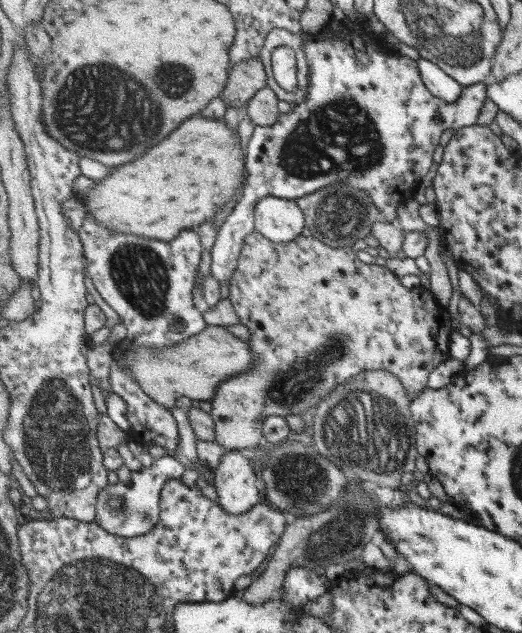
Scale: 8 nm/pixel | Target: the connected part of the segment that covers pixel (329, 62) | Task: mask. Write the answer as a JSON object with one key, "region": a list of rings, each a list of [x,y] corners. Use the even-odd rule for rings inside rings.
{"region":[[[335,21],[330,24],[328,33],[322,31],[307,34],[306,38],[308,42],[306,43],[306,54],[307,59],[310,62],[310,88],[307,92],[306,102],[297,104],[291,113],[282,114],[280,120],[275,125],[257,125],[254,128],[252,137],[250,138],[247,147],[248,176],[245,179],[245,186],[243,186],[244,191],[242,193],[241,200],[239,200],[239,204],[233,208],[233,212],[227,216],[227,220],[225,220],[220,227],[219,234],[217,234],[217,242],[215,242],[215,246],[211,252],[212,262],[210,265],[210,274],[215,276],[224,288],[227,287],[229,280],[233,278],[237,270],[237,266],[239,266],[242,256],[242,248],[246,242],[247,236],[255,231],[255,210],[258,207],[259,202],[262,202],[263,199],[266,197],[279,197],[282,199],[298,200],[304,196],[313,195],[315,192],[321,191],[327,186],[351,184],[352,188],[357,188],[362,192],[367,192],[367,195],[371,195],[371,197],[373,197],[373,201],[375,201],[375,204],[378,204],[379,209],[381,209],[382,220],[398,224],[399,206],[402,206],[403,203],[408,201],[408,198],[414,194],[414,191],[417,190],[417,187],[421,184],[421,182],[423,182],[423,178],[429,174],[429,168],[433,166],[433,154],[435,154],[435,148],[439,146],[439,140],[441,140],[443,132],[447,132],[447,130],[456,131],[461,127],[477,125],[479,116],[485,109],[486,104],[490,102],[487,90],[492,82],[497,81],[491,79],[467,88],[465,102],[452,105],[449,102],[445,102],[442,98],[435,96],[429,89],[427,89],[425,82],[422,80],[421,73],[419,73],[420,69],[417,61],[392,52],[386,52],[385,48],[381,46],[381,41],[371,40],[371,38],[367,40],[367,38],[365,38],[365,36],[361,36],[361,34],[363,34],[363,26],[361,26],[361,30],[350,30],[350,24],[339,26],[339,24]],[[437,113],[441,116],[441,120],[438,124],[435,124],[435,122],[433,122],[433,117]]]}

